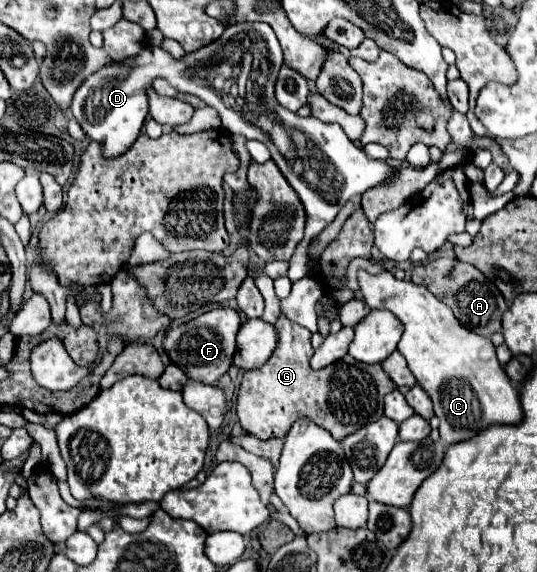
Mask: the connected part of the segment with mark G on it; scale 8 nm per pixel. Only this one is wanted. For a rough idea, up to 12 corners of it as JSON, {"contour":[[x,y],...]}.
{"contour":[[288,320],[246,370],[238,420],[262,440],[306,416],[342,440],[384,416],[396,388],[346,354],[310,368],[310,330]]}

